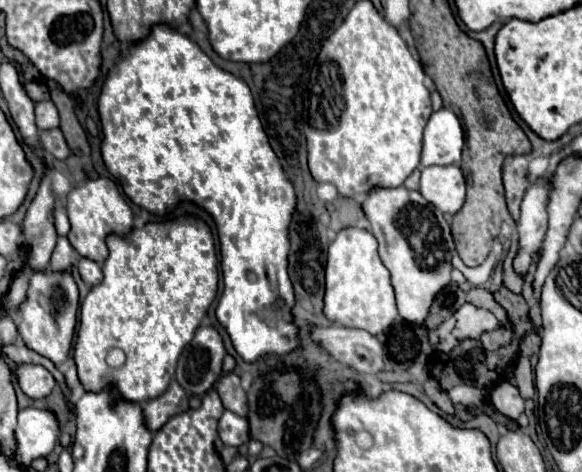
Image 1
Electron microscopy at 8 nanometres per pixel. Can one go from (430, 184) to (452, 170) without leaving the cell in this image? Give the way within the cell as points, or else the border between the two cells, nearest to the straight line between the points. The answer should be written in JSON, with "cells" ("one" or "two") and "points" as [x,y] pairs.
{"cells":"one","points":[[440,175]]}

